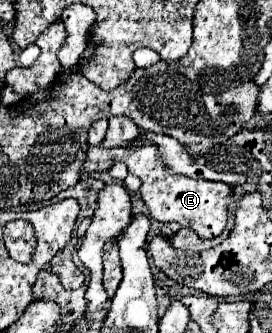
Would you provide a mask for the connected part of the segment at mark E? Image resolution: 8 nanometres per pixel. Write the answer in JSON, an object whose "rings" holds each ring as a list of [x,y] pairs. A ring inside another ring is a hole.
{"rings":[[[94,146],[88,148],[86,160],[80,168],[80,174],[92,174],[92,172],[104,172],[110,170],[116,162],[124,162],[128,166],[128,172],[138,176],[142,180],[140,198],[150,210],[150,216],[158,222],[178,222],[182,228],[192,228],[200,238],[216,238],[222,234],[226,226],[226,206],[232,200],[232,188],[228,184],[220,182],[208,182],[208,180],[192,180],[184,176],[172,176],[160,160],[156,160],[154,148],[104,148]]]}

